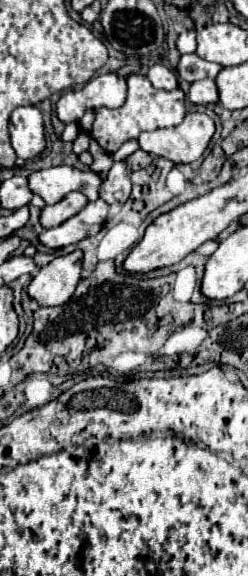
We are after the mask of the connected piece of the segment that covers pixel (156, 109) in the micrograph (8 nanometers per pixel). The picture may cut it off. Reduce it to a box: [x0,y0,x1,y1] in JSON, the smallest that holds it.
[91,74,187,154]

